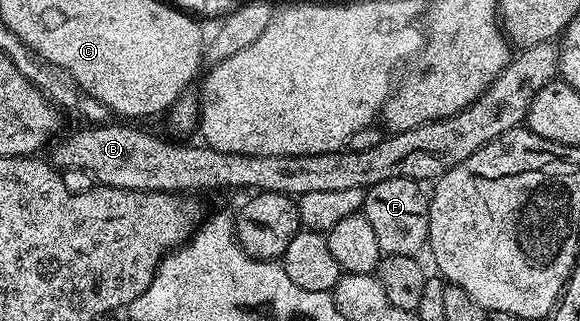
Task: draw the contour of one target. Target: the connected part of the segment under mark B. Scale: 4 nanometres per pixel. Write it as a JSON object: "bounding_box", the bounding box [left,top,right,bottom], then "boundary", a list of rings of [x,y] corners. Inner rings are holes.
{"bounding_box":[50,42,560,199],"boundary":[[[553,42],[520,49],[502,75],[498,75],[470,107],[410,131],[385,135],[382,143],[370,147],[370,151],[345,147],[338,153],[322,155],[234,155],[203,143],[175,145],[139,129],[136,123],[96,123],[84,127],[88,129],[65,132],[51,146],[50,160],[61,171],[90,171],[93,182],[101,185],[147,193],[162,191],[192,195],[197,192],[195,189],[252,189],[248,191],[287,193],[298,199],[310,195],[310,191],[343,191],[349,187],[367,191],[372,185],[386,183],[386,179],[431,182],[450,171],[450,167],[462,163],[462,159],[470,159],[470,155],[474,155],[478,147],[490,143],[490,139],[498,139],[498,135],[517,128],[527,118],[528,104],[534,95],[542,91],[546,83],[557,80],[559,64],[560,54]]]}

